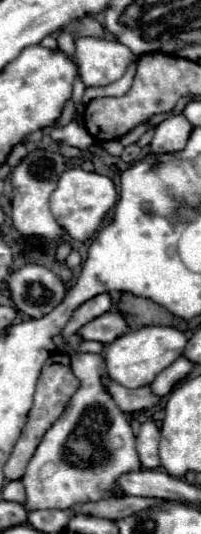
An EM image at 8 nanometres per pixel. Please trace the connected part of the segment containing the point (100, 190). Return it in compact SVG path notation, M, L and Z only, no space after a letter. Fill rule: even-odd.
M73 167L59 177L57 189L51 193L51 211L57 223L67 231L67 235L71 235L77 241L87 241L99 229L103 217L115 205L115 201L117 201L117 191L109 177L99 175L95 171L93 173L85 171L81 167Z

